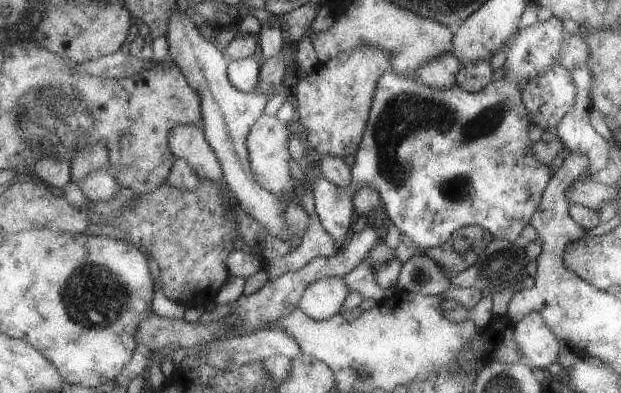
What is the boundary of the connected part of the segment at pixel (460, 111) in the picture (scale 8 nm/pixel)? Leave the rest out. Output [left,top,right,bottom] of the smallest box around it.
[311,16,564,249]

